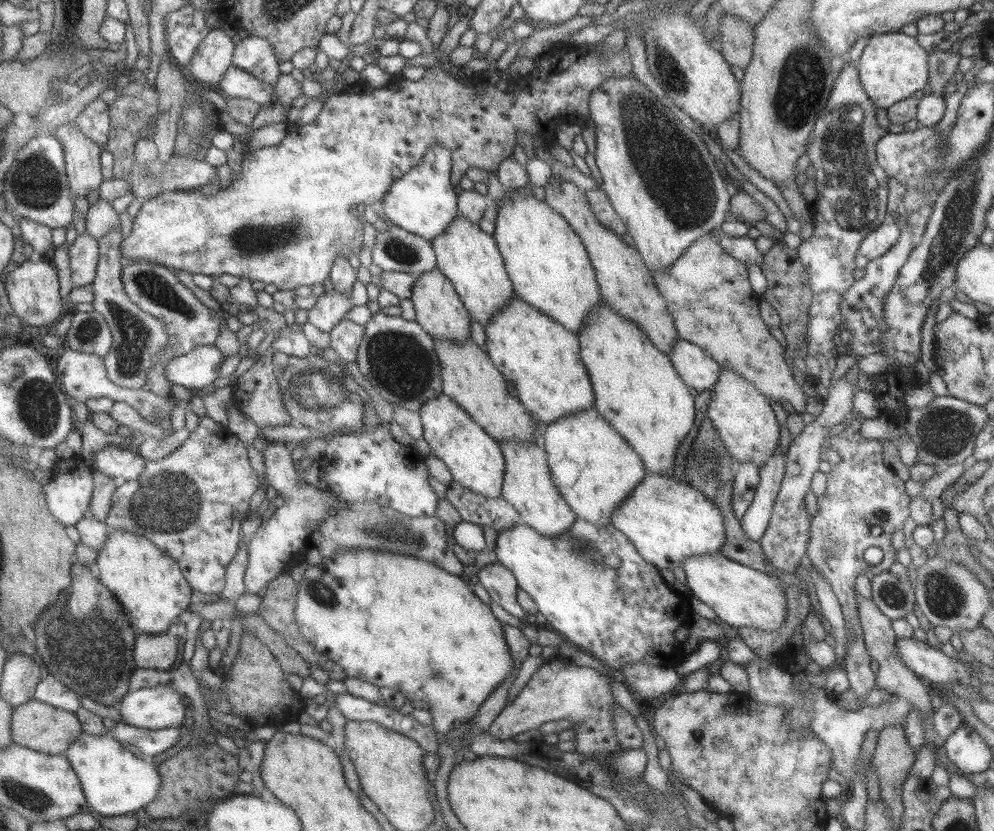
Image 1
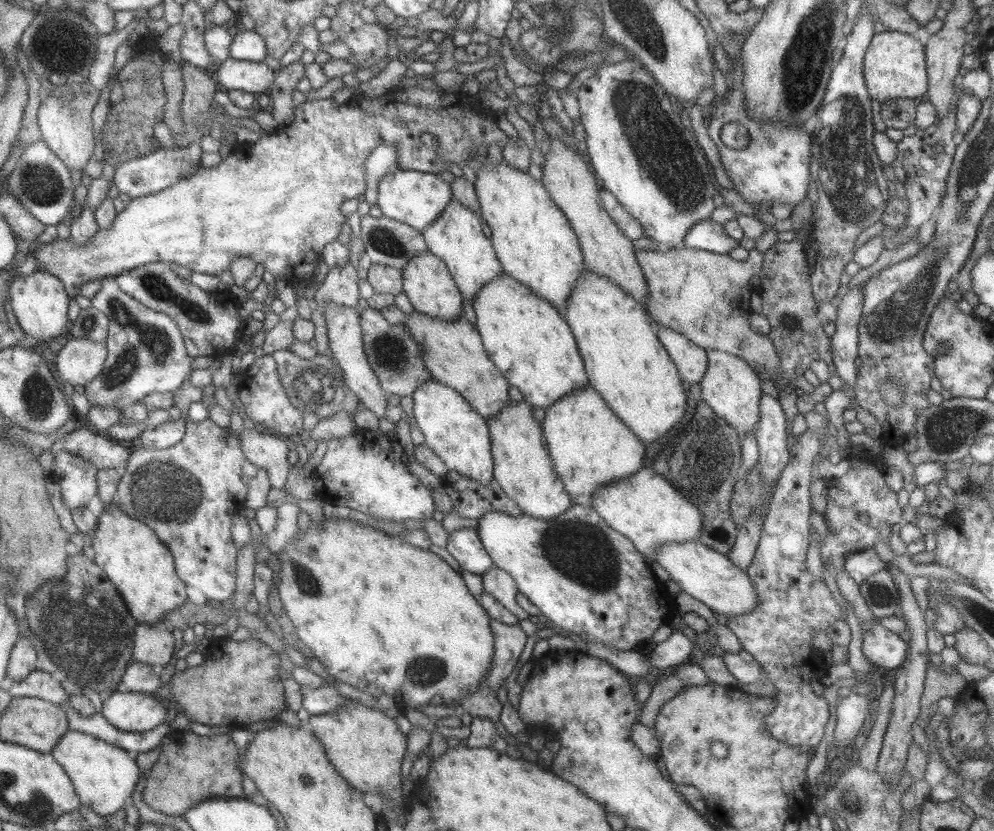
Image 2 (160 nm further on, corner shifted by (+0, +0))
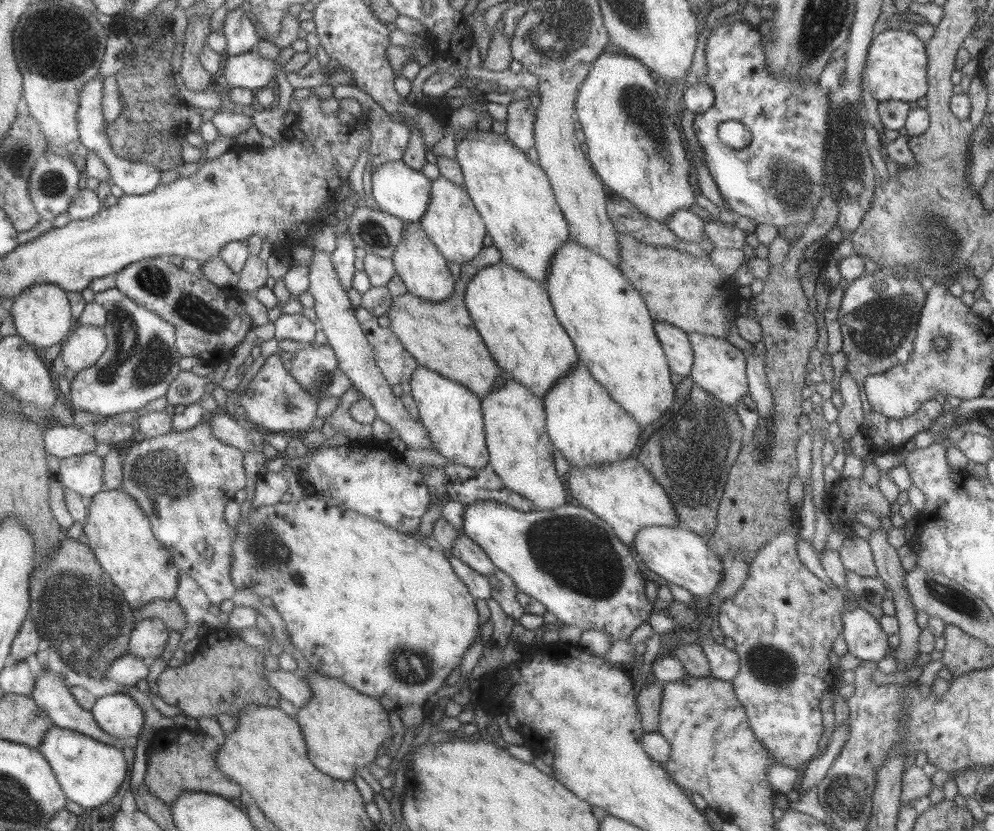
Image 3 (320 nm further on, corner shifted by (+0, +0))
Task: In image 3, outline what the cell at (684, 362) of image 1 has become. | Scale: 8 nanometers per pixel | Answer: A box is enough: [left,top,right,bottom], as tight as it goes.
[652,321,693,377]

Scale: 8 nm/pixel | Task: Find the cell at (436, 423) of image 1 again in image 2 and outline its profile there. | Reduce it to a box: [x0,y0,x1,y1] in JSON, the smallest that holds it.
[412,378,493,486]

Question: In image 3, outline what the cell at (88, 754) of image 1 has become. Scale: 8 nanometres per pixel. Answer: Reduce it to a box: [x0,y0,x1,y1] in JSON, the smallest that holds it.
[38,725,129,808]

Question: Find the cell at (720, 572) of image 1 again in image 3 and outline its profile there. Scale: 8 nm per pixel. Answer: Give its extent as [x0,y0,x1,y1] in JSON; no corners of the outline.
[631,524,723,604]

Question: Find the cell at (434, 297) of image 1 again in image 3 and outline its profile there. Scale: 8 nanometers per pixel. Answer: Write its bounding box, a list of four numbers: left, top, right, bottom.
[391,221,453,302]

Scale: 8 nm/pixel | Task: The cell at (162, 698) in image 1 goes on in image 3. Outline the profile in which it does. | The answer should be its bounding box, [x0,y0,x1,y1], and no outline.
[93,693,145,740]

